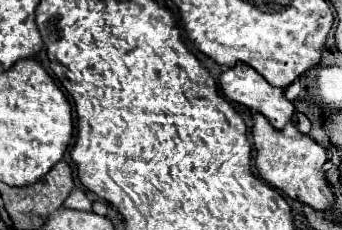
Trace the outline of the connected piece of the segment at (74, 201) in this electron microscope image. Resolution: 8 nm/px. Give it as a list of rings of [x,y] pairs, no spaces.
[[[74,189],[70,195],[68,195],[68,199],[64,201],[64,207],[66,209],[84,209],[84,211],[90,211],[92,209],[92,203],[86,199],[86,195],[84,195],[84,191],[80,191],[80,189]]]

